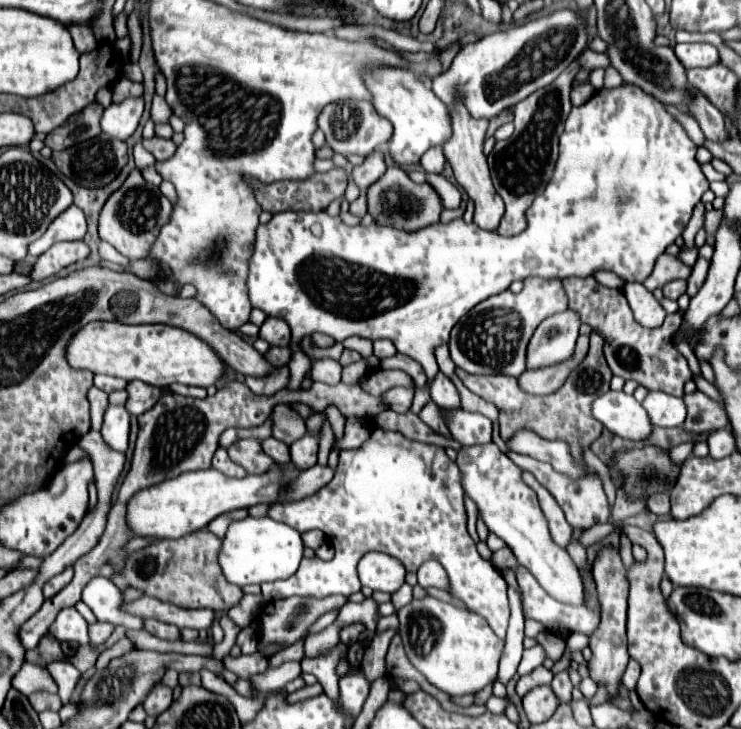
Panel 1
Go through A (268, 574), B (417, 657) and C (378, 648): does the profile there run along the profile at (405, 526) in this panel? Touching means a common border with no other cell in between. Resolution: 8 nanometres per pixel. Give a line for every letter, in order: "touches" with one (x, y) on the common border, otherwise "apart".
A: touches (284, 578)
B: touches (487, 623)
C: apart

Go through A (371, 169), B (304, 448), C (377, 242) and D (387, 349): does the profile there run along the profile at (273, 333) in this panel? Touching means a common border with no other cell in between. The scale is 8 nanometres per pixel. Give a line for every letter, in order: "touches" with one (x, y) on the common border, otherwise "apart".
A: apart
B: apart
C: touches (287, 324)
D: apart

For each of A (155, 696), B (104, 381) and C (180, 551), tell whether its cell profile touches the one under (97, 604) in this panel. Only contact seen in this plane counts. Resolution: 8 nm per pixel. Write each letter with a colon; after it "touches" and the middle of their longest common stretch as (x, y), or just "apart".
A: apart
B: apart
C: touches (116, 585)

